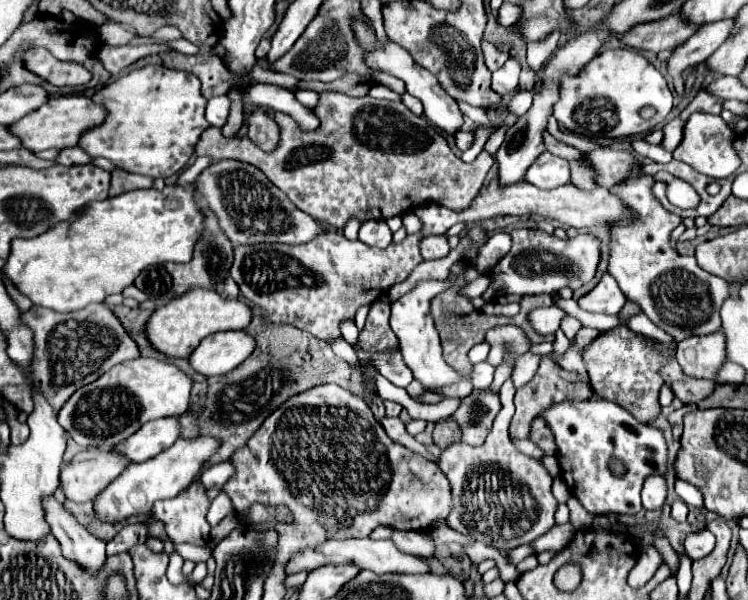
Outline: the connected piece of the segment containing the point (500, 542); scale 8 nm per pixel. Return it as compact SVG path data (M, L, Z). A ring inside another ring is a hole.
M507 379L499 391L501 411L493 423L491 433L483 447L471 447L465 443L447 447L439 457L439 467L451 483L453 505L447 515L447 523L461 535L471 535L499 551L511 551L519 545L531 543L555 525L555 497L551 495L551 475L545 471L539 459L519 453L509 437L507 427L515 413L513 405L515 385Z

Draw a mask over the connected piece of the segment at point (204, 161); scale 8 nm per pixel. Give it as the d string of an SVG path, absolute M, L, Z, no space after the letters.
M198 157L194 164L182 172L177 180L177 184L182 187L192 184L200 173L210 165L211 162L212 159L210 157Z

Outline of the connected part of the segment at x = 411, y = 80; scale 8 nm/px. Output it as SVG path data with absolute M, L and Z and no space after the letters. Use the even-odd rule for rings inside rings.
M361 21L357 23L357 35L359 35L359 43L369 51L369 53L367 53L367 63L371 63L371 67L379 67L381 71L389 71L389 75L395 75L395 77L399 77L401 81L405 81L407 91L409 91L413 97L421 99L421 103L423 103L423 107L425 107L427 119L429 119L433 125L437 125L439 129L447 131L449 135L455 135L457 125L463 123L463 115L461 115L457 103L439 87L439 81L435 79L435 75L431 75L427 69L419 67L419 65L413 61L413 57L411 57L403 47L399 47L397 43L393 43L393 41L389 41L387 45L381 43L375 33L371 33L369 29L363 27Z

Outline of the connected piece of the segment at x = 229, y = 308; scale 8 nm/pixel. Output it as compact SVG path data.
M195 289L181 297L171 299L167 305L153 311L153 315L145 323L145 335L147 341L155 351L159 351L165 357L185 357L193 351L193 347L199 345L201 339L207 335L213 335L217 331L227 329L243 329L251 321L253 313L247 305L241 301L225 301L217 291L207 289Z

